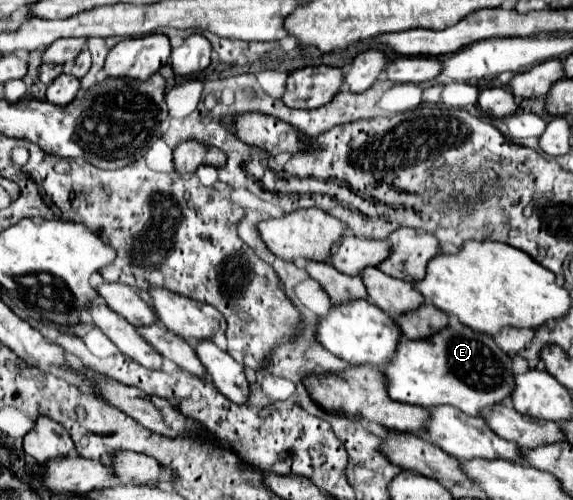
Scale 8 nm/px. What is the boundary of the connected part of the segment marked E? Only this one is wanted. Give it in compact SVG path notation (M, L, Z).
M453 321L447 329L425 341L401 339L393 363L383 369L389 383L389 397L419 407L453 405L471 417L481 417L483 409L503 403L513 393L513 359L501 351L493 337L473 331Z

